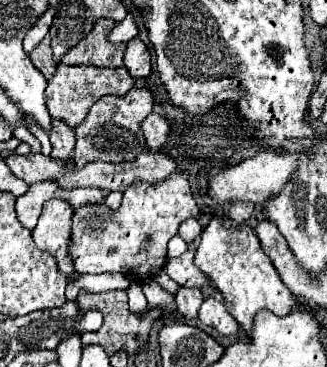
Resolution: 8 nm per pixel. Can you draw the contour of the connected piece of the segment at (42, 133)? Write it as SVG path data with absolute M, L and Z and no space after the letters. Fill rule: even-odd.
M24 116L24 120L29 131L35 135L39 140L39 143L41 143L41 147L43 147L43 151L41 151L41 153L49 157L49 153L51 153L51 143L49 143L48 132L42 129L33 120L28 119L26 116Z

